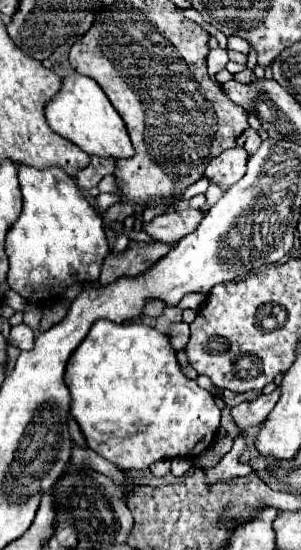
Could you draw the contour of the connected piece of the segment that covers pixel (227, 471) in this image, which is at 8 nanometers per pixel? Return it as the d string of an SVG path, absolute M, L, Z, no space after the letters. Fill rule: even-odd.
M237 437L233 441L233 449L215 467L207 469L205 483L207 485L215 485L215 483L221 483L221 481L227 481L227 479L245 475L247 471L243 471L243 463L239 463L239 457L241 457L243 449L245 449L245 439L243 437Z

